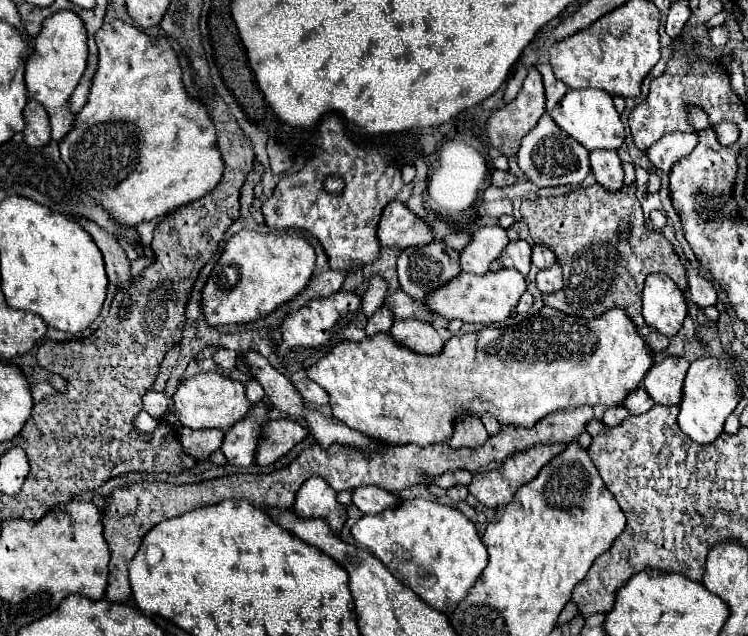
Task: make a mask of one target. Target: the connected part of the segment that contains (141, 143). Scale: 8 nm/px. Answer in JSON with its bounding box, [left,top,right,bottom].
[59,20,223,228]

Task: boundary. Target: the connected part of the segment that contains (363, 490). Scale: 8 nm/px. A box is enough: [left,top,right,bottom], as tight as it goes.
[353,486,401,514]

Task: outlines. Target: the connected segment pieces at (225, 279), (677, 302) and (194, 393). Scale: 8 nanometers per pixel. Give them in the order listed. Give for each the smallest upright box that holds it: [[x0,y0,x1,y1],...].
[[201,230,315,326],[643,274,687,336],[171,372,251,430]]

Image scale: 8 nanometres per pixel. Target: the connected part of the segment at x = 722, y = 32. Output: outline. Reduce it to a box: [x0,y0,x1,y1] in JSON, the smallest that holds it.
[709,26,729,46]

